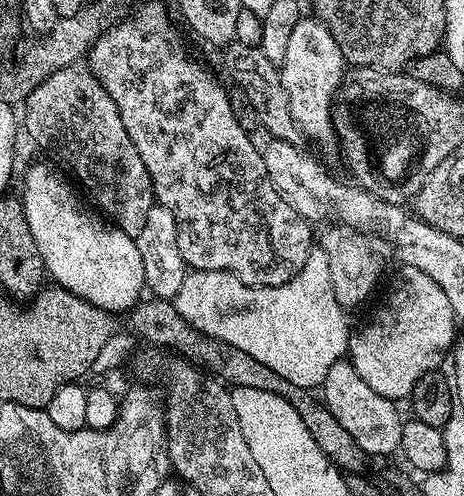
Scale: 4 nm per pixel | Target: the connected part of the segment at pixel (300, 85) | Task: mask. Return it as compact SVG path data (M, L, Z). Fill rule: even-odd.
M302 17L291 29L291 38L287 41L287 57L279 64L281 84L291 101L291 117L306 140L314 139L317 143L333 143L333 104L341 89L347 64L341 55L335 37L316 17Z

